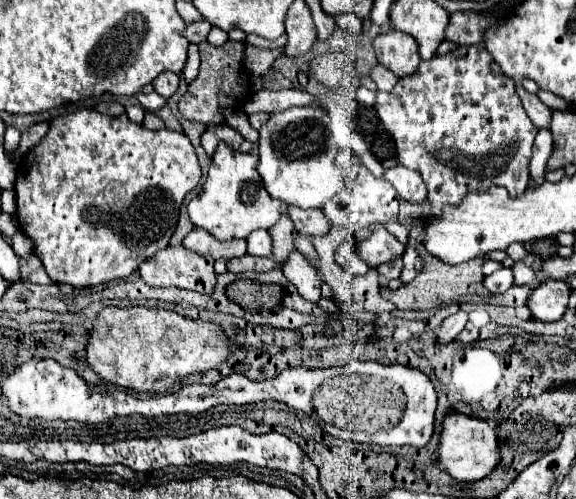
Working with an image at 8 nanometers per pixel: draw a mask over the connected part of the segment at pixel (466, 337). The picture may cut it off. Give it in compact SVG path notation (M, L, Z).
M469 322L467 328L459 332L457 342L461 342L461 344L473 344L473 342L477 342L477 338L479 338L479 328L475 328L475 326Z

